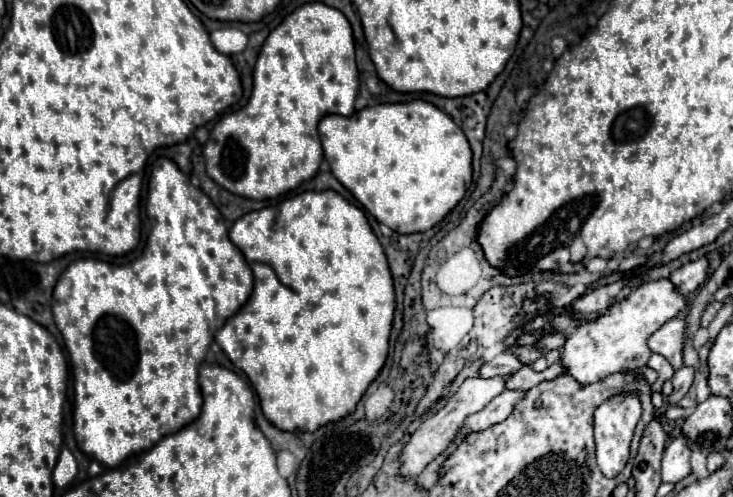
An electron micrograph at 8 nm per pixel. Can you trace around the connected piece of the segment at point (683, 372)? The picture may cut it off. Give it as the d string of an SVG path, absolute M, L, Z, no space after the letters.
M683 366L683 368L675 370L673 380L671 380L673 382L673 394L669 396L669 404L677 404L687 394L687 390L693 384L693 376L695 376L695 368L691 368L691 366Z

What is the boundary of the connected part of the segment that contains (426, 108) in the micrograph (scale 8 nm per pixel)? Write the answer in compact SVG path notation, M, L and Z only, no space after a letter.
M429 102L379 104L353 116L325 116L319 124L333 176L375 216L399 234L427 232L465 196L473 178L471 148L463 130Z

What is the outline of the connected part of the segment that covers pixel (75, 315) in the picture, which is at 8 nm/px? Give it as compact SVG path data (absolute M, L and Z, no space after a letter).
M159 158L153 164L153 172L151 172L151 180L149 180L147 216L152 228L151 234L147 238L147 244L145 244L145 250L141 254L141 260L135 260L135 262L125 264L125 266L107 264L107 262L101 262L101 260L95 260L95 258L77 260L61 274L57 286L55 286L55 292L53 292L53 318L55 318L55 324L57 324L59 332L63 334L65 348L69 352L71 366L73 366L75 438L77 438L79 448L85 454L89 454L91 458L95 458L99 464L103 464L105 468L119 468L129 456L139 454L139 452L147 452L161 438L179 432L181 428L185 428L187 424L191 424L193 420L199 418L201 406L203 406L203 396L201 396L201 390L199 390L199 366L205 362L207 350L209 350L209 346L213 342L213 336L215 336L213 332L217 332L225 324L225 320L231 318L249 300L254 287L251 268L245 262L245 258L241 256L241 250L237 246L233 246L233 242L229 240L227 224L225 224L221 212L213 206L213 202L199 188L195 188L189 182L189 178L177 168L177 164L167 160L167 158Z

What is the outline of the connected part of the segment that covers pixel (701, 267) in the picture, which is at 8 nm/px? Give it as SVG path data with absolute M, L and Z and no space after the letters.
M697 258L697 260L691 260L691 262L683 264L679 270L675 270L669 276L669 280L673 280L673 284L679 292L691 294L699 286L703 286L703 282L707 280L707 270L709 270L709 260L707 258Z

